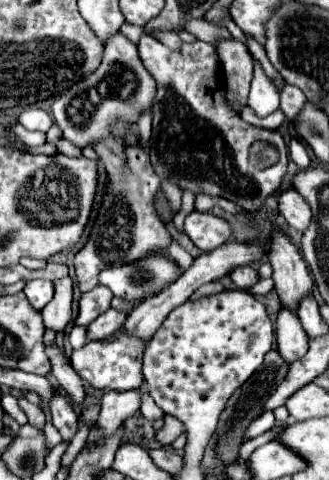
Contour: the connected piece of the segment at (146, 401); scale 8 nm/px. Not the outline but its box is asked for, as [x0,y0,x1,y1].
[136,385,164,421]

